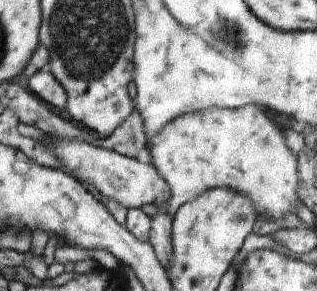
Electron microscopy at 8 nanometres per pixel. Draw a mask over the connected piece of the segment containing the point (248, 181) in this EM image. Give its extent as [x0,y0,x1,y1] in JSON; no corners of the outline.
[147,104,298,223]

